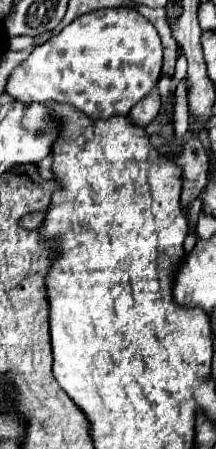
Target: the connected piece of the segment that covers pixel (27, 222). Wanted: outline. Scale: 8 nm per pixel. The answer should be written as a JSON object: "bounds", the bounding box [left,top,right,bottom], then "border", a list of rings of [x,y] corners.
{"bounds":[19,213,45,231],"border":[[[31,213],[31,215],[25,215],[19,219],[19,225],[27,231],[33,231],[33,229],[39,229],[39,225],[43,223],[45,219],[45,213]]]}

